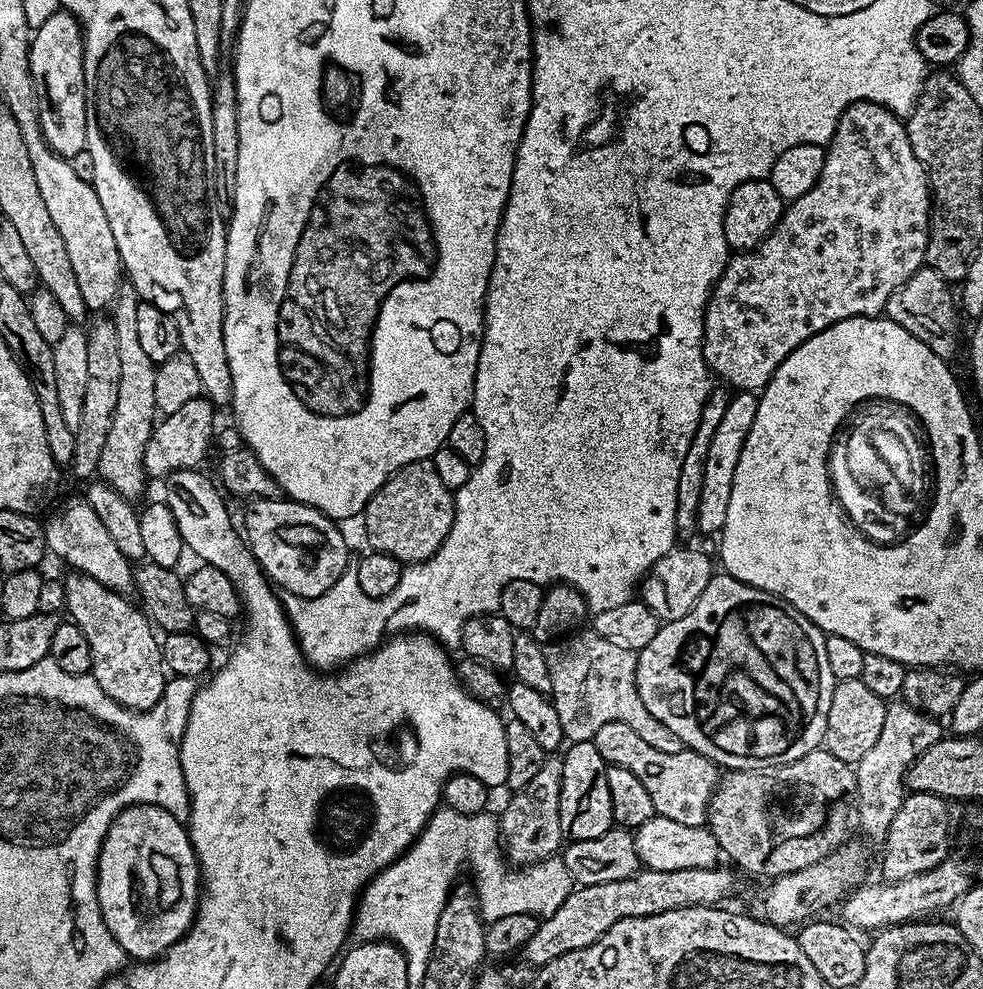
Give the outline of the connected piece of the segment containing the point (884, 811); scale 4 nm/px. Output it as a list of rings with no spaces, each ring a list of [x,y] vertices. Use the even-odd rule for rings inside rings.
[[[888,704],[886,722],[882,726],[882,734],[878,734],[878,742],[874,742],[873,748],[867,754],[862,754],[862,758],[854,766],[854,812],[855,815],[860,815],[860,828],[866,835],[883,838],[890,830],[890,822],[894,822],[894,814],[898,814],[898,806],[902,806],[906,795],[906,773],[919,756],[926,754],[930,746],[941,740],[940,724],[937,717],[927,716],[925,712],[920,712],[909,704]]]

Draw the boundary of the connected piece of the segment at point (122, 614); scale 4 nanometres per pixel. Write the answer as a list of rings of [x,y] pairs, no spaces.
[[[76,574],[73,577],[73,580],[70,578],[64,580],[64,603],[67,615],[72,615],[69,616],[71,623],[77,624],[82,634],[86,634],[86,642],[90,642],[92,659],[90,674],[96,679],[98,686],[102,686],[102,690],[106,690],[106,694],[114,698],[114,702],[118,702],[123,708],[129,708],[132,712],[149,712],[158,702],[158,698],[162,698],[166,683],[166,665],[161,641],[152,637],[151,627],[144,628],[145,613],[138,610],[135,603],[128,604],[127,595],[118,594],[102,586],[102,582],[98,582],[92,576]]]

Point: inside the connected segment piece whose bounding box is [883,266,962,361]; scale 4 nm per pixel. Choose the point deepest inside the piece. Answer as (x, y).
(924, 305)

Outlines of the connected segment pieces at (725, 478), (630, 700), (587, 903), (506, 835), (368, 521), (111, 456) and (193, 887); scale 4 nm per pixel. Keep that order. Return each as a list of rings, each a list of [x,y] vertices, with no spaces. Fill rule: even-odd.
[[[737,391],[730,406],[726,406],[726,415],[714,429],[714,438],[706,454],[706,471],[702,477],[702,498],[698,501],[696,527],[701,533],[719,534],[724,530],[726,510],[730,506],[730,490],[734,490],[734,470],[738,470],[738,458],[742,458],[742,446],[746,446],[746,434],[750,434],[750,426],[754,426],[757,414],[757,393]]]
[[[584,631],[558,639],[544,648],[552,687],[550,699],[562,721],[565,741],[574,744],[592,741],[594,734],[598,734],[598,729],[606,726],[606,722],[626,722],[626,726],[635,730],[649,746],[654,746],[654,750],[662,750],[665,754],[685,751],[682,738],[642,706],[636,685],[637,653],[610,642],[610,638],[602,638],[594,631]]]
[[[717,866],[715,868],[699,868],[698,870],[654,870],[649,868],[635,872],[630,878],[622,878],[618,882],[598,882],[597,884],[585,884],[573,887],[572,892],[554,910],[554,914],[543,917],[540,920],[538,930],[530,937],[522,949],[522,957],[528,964],[539,966],[554,962],[554,958],[562,958],[562,954],[570,954],[570,950],[582,950],[582,946],[590,946],[614,926],[614,922],[622,922],[622,918],[642,918],[650,914],[662,914],[666,910],[678,910],[679,908],[702,908],[705,906],[720,906],[724,899],[732,892],[736,884],[737,873],[731,867]]]
[[[548,754],[545,755],[544,761],[542,762],[542,770],[538,770],[538,774],[534,774],[533,780],[525,786],[520,792],[512,792],[510,798],[512,801],[504,808],[504,813],[499,813],[498,819],[500,821],[500,835],[502,837],[503,847],[506,849],[506,856],[513,865],[523,866],[525,864],[536,864],[540,860],[547,860],[548,857],[557,855],[561,851],[562,843],[565,839],[564,831],[562,830],[562,822],[560,821],[560,799],[562,798],[562,759],[559,755]]]
[[[431,459],[407,464],[388,478],[364,507],[362,521],[368,531],[368,548],[390,554],[401,564],[421,564],[442,546],[454,522],[456,502],[453,492],[438,479]]]
[[[127,282],[121,283],[120,291],[116,293],[115,301],[110,309],[110,315],[114,322],[114,330],[118,330],[118,347],[120,360],[122,361],[122,375],[118,381],[118,406],[114,406],[114,420],[110,422],[110,432],[106,434],[106,446],[102,446],[102,456],[98,458],[96,471],[99,479],[105,484],[114,486],[118,494],[122,494],[128,500],[139,501],[139,496],[144,492],[146,477],[144,474],[144,455],[146,454],[146,442],[150,442],[152,429],[158,423],[158,413],[154,402],[154,378],[157,365],[150,362],[150,357],[142,350],[138,339],[137,319],[138,306],[141,299],[137,296],[134,286]]]
[[[133,804],[124,808],[108,827],[96,863],[98,906],[110,934],[122,946],[125,957],[136,962],[151,962],[164,955],[174,942],[184,939],[192,919],[196,917],[196,903],[202,895],[200,864],[187,827],[170,810],[153,804]]]

